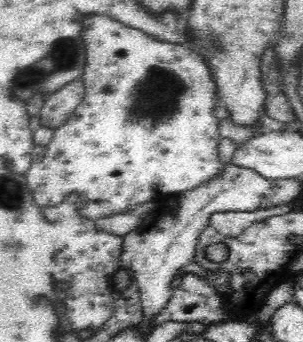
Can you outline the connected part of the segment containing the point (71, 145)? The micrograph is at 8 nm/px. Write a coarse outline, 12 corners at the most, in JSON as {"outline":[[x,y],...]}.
{"outline":[[83,22],[82,103],[24,176],[94,221],[217,178],[213,74]]}

